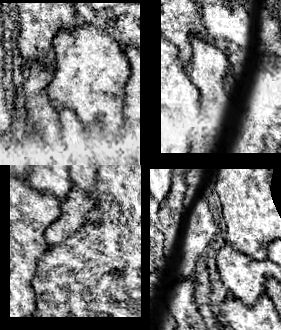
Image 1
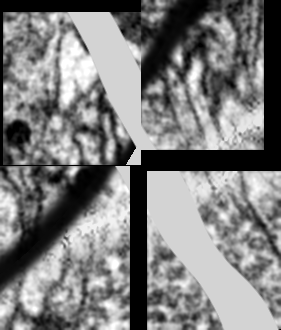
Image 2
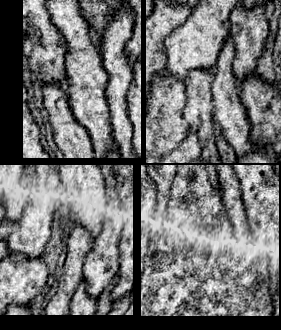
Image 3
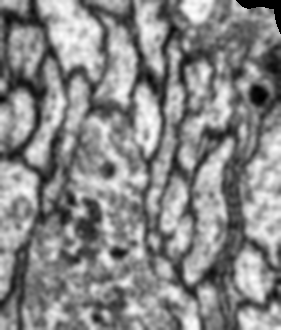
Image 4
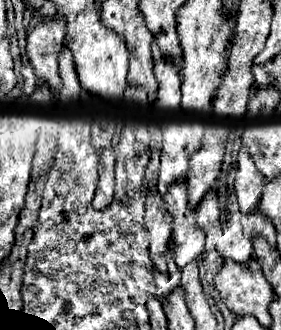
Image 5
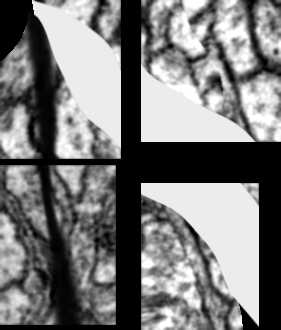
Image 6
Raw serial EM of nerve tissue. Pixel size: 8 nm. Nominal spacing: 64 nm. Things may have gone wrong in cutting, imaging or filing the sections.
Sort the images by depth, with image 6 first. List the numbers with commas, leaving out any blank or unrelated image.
6, 5, 3, 4, 2, 1

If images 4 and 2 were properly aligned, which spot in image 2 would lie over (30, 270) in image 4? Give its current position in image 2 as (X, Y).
(274, 263)

